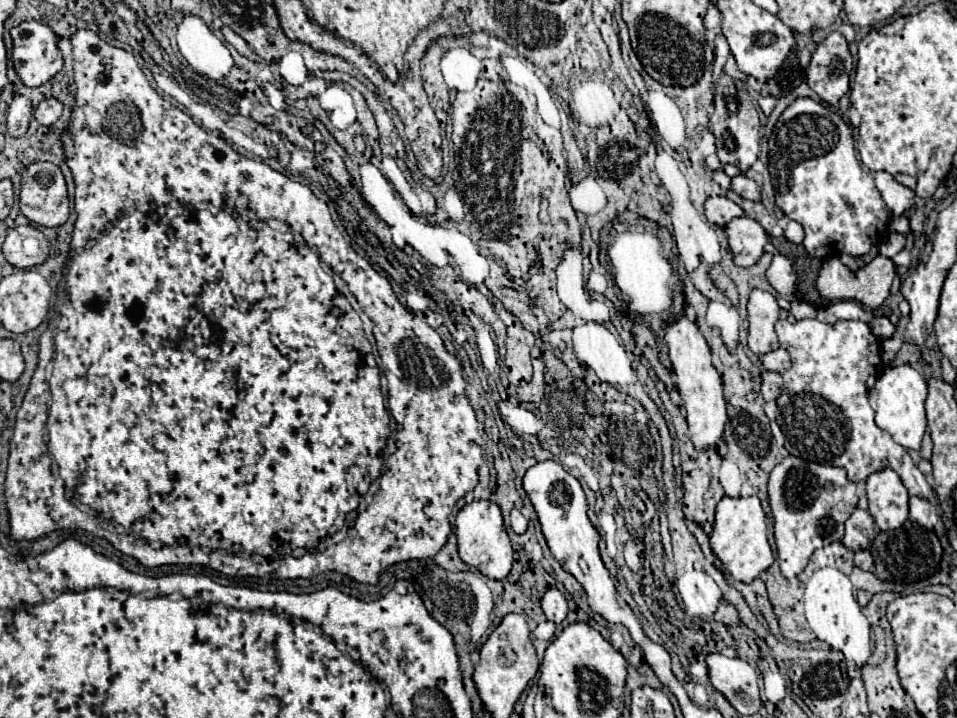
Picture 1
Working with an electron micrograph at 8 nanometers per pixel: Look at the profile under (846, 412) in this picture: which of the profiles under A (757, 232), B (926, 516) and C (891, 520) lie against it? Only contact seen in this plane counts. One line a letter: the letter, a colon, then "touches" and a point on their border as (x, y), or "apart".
A: apart
B: touches (926, 500)
C: touches (896, 472)

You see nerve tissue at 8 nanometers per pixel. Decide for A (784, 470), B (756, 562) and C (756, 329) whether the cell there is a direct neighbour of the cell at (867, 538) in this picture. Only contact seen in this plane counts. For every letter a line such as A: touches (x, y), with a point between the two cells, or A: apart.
A: touches (844, 524)
B: apart
C: apart

